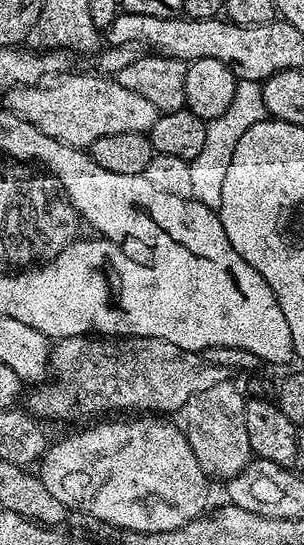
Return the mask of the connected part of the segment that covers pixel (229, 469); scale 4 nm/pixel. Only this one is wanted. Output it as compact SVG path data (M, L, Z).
M231 380L223 381L218 383L218 387L210 387L194 395L184 404L182 410L183 431L205 477L221 477L221 482L224 483L239 475L254 458L250 435L246 435L246 397L245 394L240 394L238 386L232 384Z

